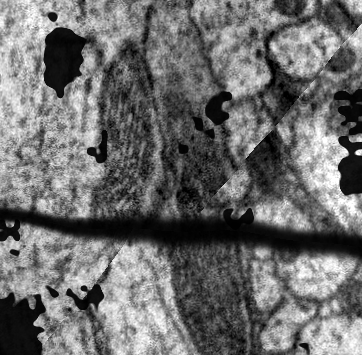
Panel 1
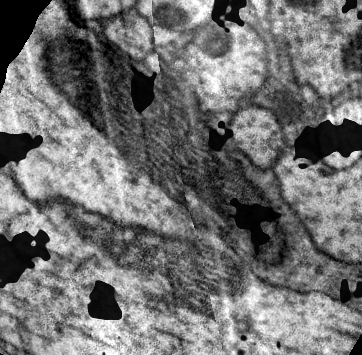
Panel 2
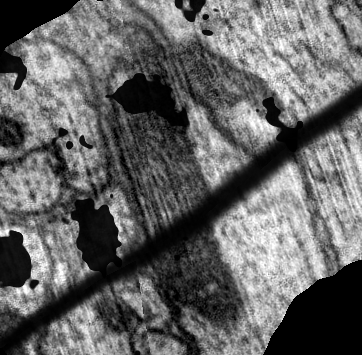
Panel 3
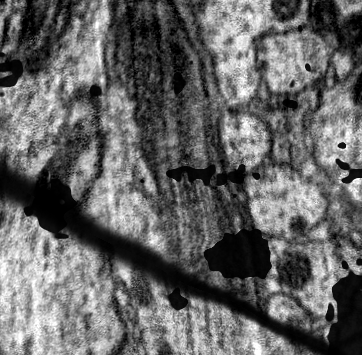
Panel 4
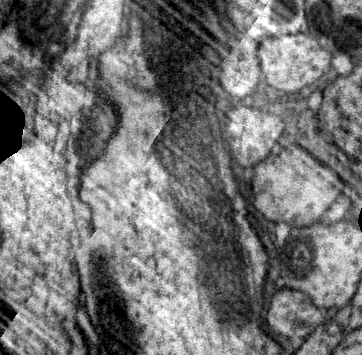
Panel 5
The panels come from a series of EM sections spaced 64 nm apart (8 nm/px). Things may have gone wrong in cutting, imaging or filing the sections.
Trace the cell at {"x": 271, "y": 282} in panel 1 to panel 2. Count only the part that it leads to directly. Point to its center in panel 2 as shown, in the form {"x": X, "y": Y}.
{"x": 131, "y": 33}

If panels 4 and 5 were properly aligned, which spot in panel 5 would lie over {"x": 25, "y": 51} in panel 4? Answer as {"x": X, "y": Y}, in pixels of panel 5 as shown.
{"x": 51, "y": 15}

